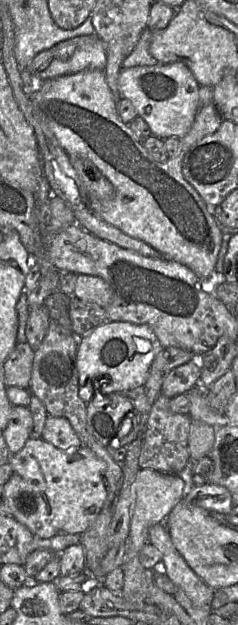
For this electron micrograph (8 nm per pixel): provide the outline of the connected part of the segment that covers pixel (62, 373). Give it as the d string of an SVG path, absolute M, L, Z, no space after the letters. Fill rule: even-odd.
M51 319L48 332L38 349L34 351L33 367L29 383L29 390L44 404L49 416L64 417L69 422L81 441L81 446L89 448L104 463L104 482L106 491L120 490L123 471L122 465L115 462L89 432L87 427L87 403L78 395L79 377L76 367L78 337L65 331L57 321Z

